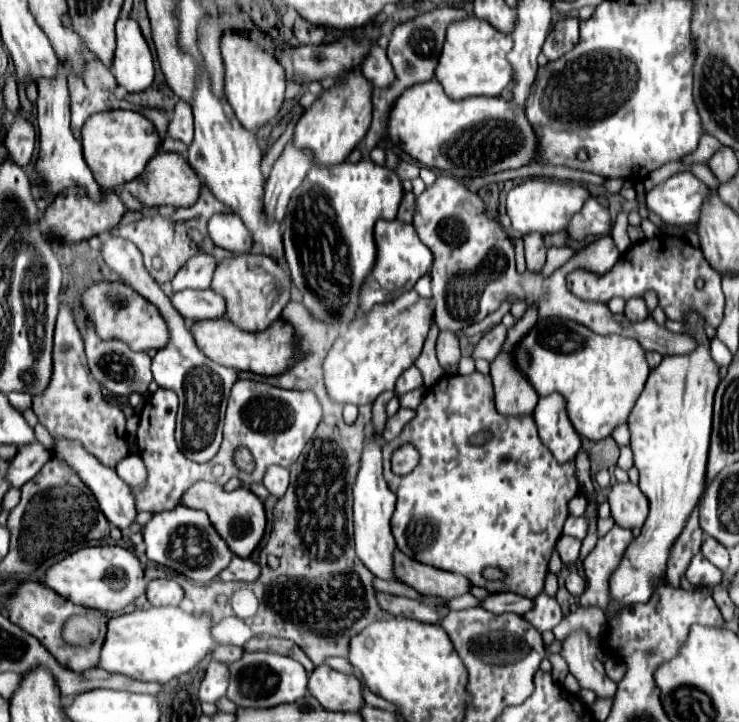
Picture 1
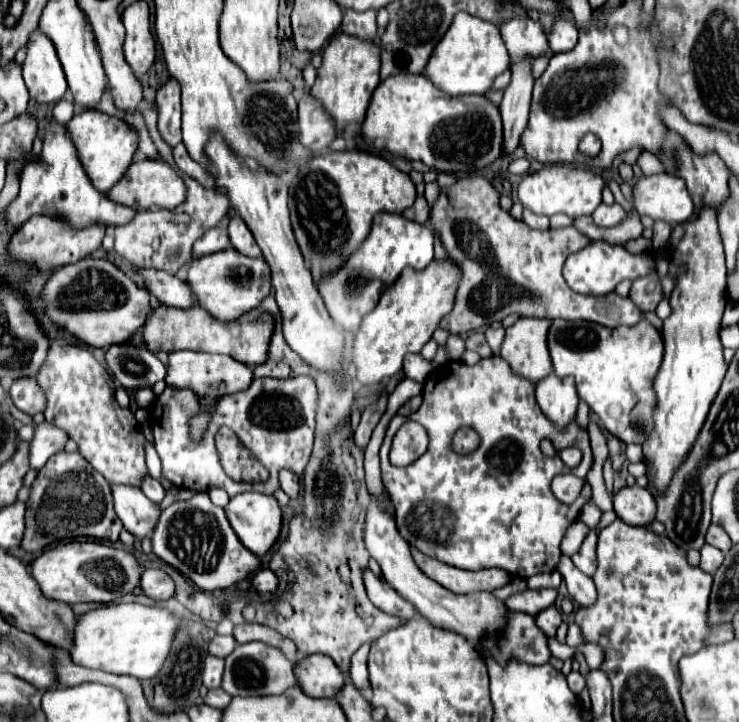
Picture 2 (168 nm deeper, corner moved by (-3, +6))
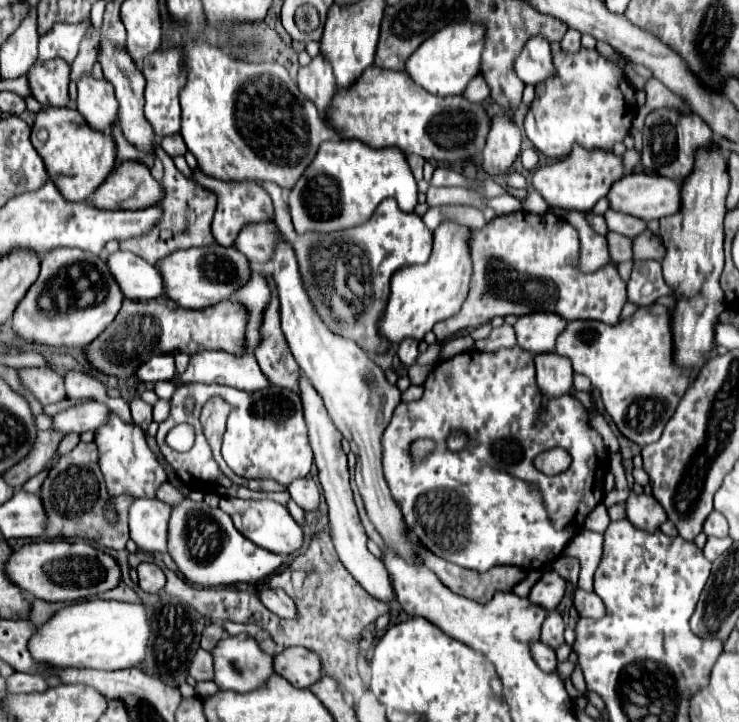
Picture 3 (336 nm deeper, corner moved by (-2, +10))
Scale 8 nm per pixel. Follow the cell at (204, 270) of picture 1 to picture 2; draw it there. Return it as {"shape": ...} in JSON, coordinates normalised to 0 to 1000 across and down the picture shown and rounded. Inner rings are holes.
{"shape":[[[313,288],[310,296],[307,296],[307,302],[304,302],[296,313],[280,319],[280,321],[264,335],[264,341],[261,341],[261,357],[272,357],[275,352],[288,352],[288,349],[296,349],[296,346],[310,343],[307,307],[310,307],[310,302],[313,302],[315,296],[318,296],[318,291]]]}

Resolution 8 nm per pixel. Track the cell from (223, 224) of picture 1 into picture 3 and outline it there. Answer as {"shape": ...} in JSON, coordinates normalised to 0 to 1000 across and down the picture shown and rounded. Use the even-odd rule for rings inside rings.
{"shape":[[[368,307],[360,310],[336,310],[319,330],[319,343],[338,357],[338,363],[363,366],[365,352],[371,352],[371,335],[376,330],[376,313]]]}

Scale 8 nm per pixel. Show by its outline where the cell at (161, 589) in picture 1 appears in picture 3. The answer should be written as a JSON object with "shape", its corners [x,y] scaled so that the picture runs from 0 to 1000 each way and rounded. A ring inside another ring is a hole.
{"shape":[[[192,778],[184,789],[187,789],[187,812],[195,820],[208,823],[208,820],[217,820],[222,814],[225,798],[208,778]]]}

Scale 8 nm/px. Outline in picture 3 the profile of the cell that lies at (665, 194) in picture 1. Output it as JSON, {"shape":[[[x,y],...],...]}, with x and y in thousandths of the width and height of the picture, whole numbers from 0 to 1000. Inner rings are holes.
{"shape":[[[855,238],[855,241],[847,241],[842,249],[834,249],[820,274],[828,291],[836,291],[836,294],[869,302],[871,307],[880,307],[885,302],[890,305],[890,302],[915,296],[920,291],[920,255],[901,244]]]}

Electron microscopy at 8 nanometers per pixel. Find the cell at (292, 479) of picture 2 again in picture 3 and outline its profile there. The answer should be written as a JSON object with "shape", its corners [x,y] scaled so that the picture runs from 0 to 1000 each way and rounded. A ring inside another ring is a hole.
{"shape":[[[419,662],[398,665],[390,673],[390,681],[411,709],[428,709],[433,704],[433,676],[428,673],[425,665]]]}

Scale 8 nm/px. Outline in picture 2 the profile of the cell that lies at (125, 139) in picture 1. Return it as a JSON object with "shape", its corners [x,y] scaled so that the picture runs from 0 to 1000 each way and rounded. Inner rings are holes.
{"shape":[[[112,152],[110,158],[101,158],[99,166],[91,172],[99,197],[107,208],[112,233],[118,238],[118,244],[123,247],[126,258],[131,263],[137,263],[139,269],[145,269],[172,238],[172,233],[180,224],[180,216],[185,211],[185,199],[188,199],[188,188],[185,183],[164,163],[153,163],[145,161],[139,155],[131,152]]]}

